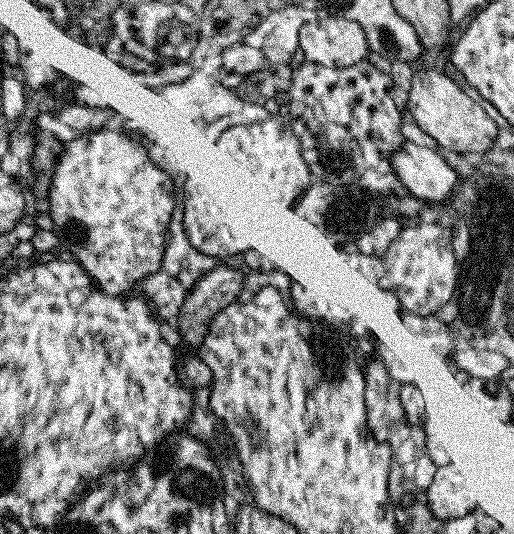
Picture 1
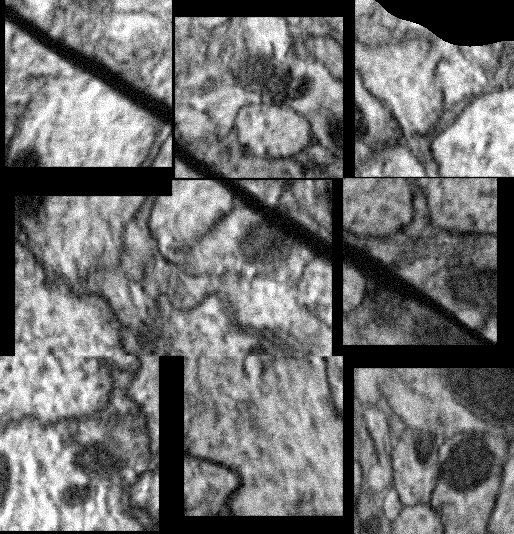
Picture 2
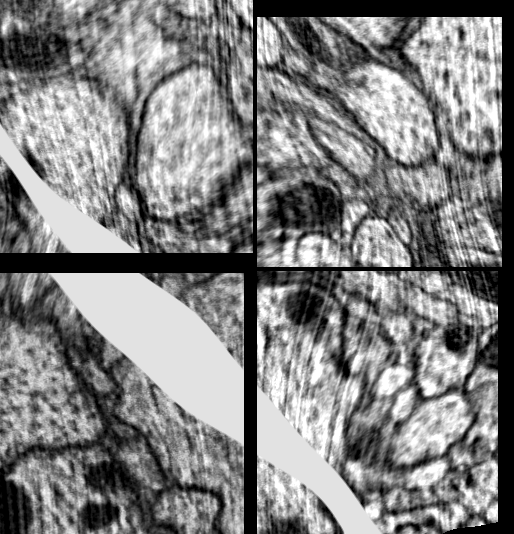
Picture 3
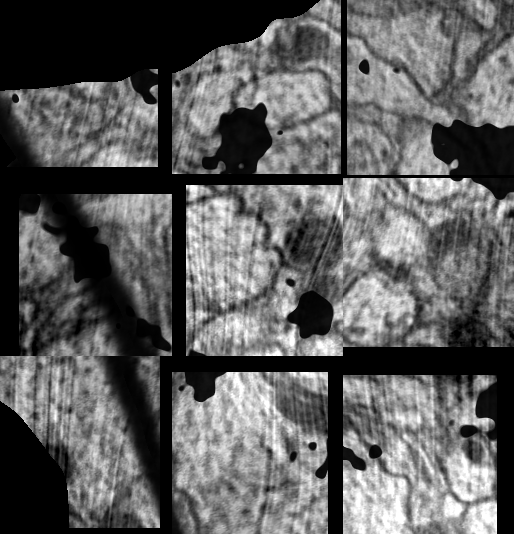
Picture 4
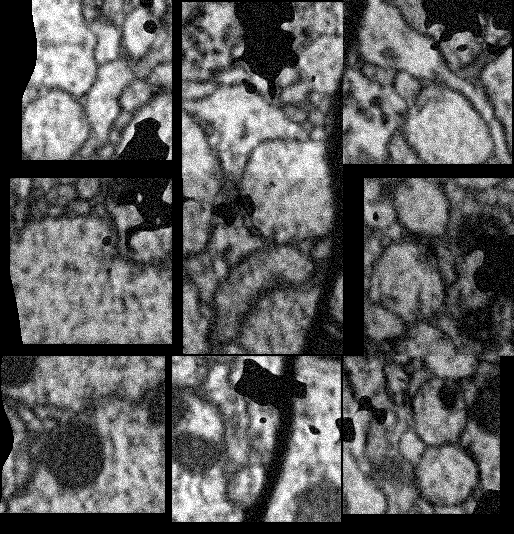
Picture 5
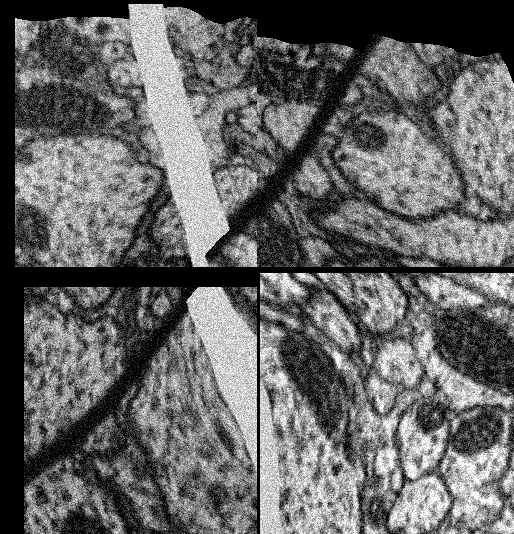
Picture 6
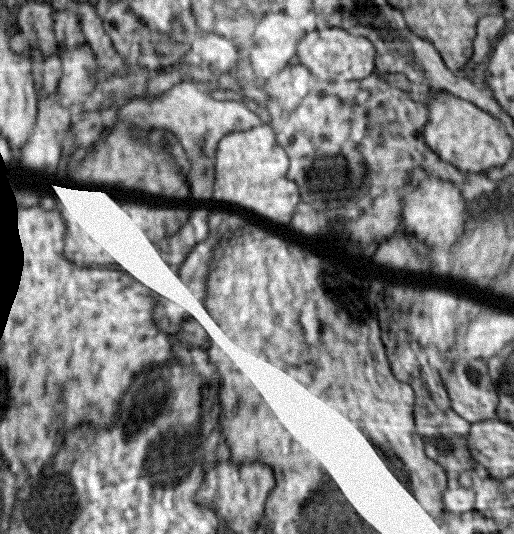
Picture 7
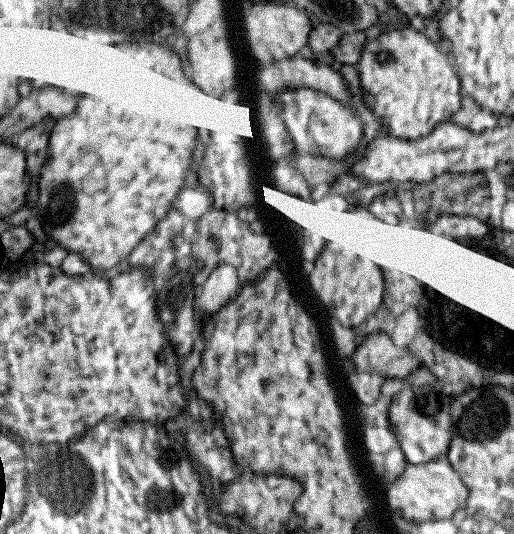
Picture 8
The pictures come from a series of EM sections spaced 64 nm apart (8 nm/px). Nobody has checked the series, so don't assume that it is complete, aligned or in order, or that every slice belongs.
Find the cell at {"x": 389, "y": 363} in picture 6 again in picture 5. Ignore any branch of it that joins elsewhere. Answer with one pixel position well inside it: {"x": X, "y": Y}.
{"x": 446, "y": 361}

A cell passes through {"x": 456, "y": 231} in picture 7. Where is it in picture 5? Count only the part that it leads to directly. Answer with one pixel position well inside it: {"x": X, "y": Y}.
{"x": 422, "y": 207}

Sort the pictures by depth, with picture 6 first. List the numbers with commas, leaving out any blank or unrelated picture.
6, 8, 3, 2, 1, 5, 4, 7

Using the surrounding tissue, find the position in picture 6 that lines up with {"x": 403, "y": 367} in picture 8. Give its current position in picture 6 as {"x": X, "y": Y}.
{"x": 420, "y": 381}

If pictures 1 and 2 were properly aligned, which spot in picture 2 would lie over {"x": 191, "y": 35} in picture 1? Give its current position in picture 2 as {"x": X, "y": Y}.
{"x": 158, "y": 53}

